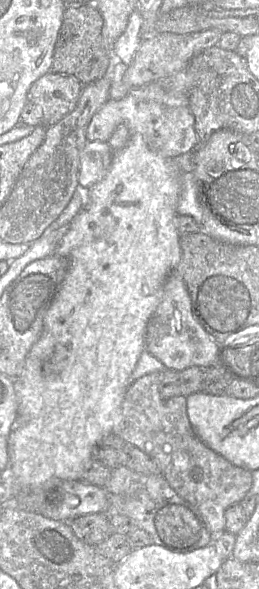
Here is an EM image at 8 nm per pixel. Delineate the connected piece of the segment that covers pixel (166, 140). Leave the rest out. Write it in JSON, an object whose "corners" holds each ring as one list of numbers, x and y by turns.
{"corners":[[127,94,119,100,108,100,92,117,87,127,87,138,89,141,109,141,115,129,124,124,131,133,139,133,142,135,147,145,158,155,174,159,179,155,186,152,195,150,200,144,199,138,195,131,195,118,190,109,189,101,187,105,179,106,166,106,156,103,155,101,140,100,134,97,132,94]]}

